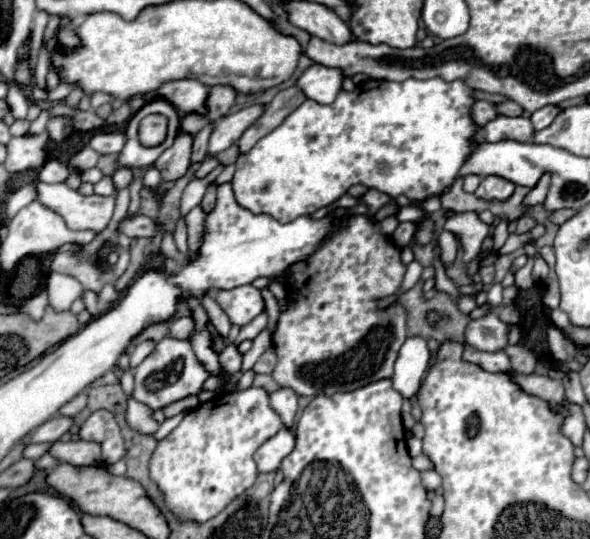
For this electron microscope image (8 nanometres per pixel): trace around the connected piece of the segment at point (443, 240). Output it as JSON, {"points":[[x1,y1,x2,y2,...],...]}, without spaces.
{"points":[[444,231,444,233,438,237,438,245,440,245,440,261,442,261,444,265,454,265,456,255,458,255,458,243,456,243,454,233]]}

